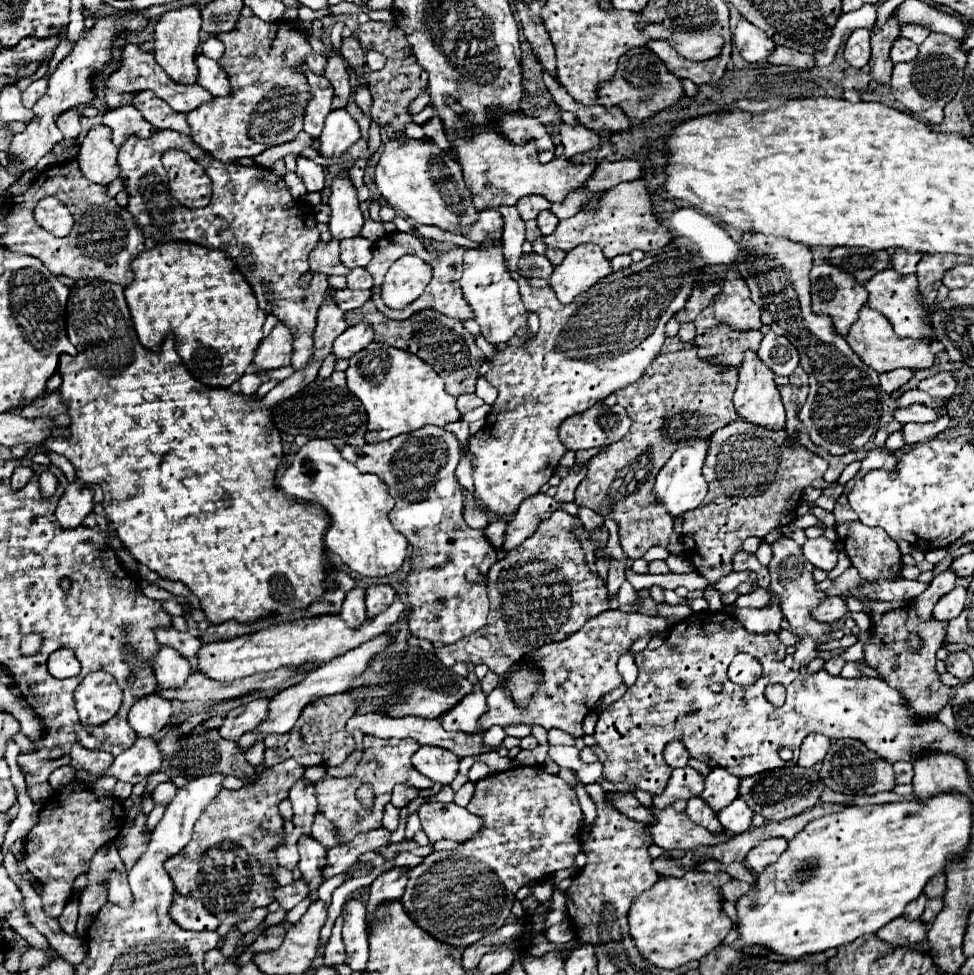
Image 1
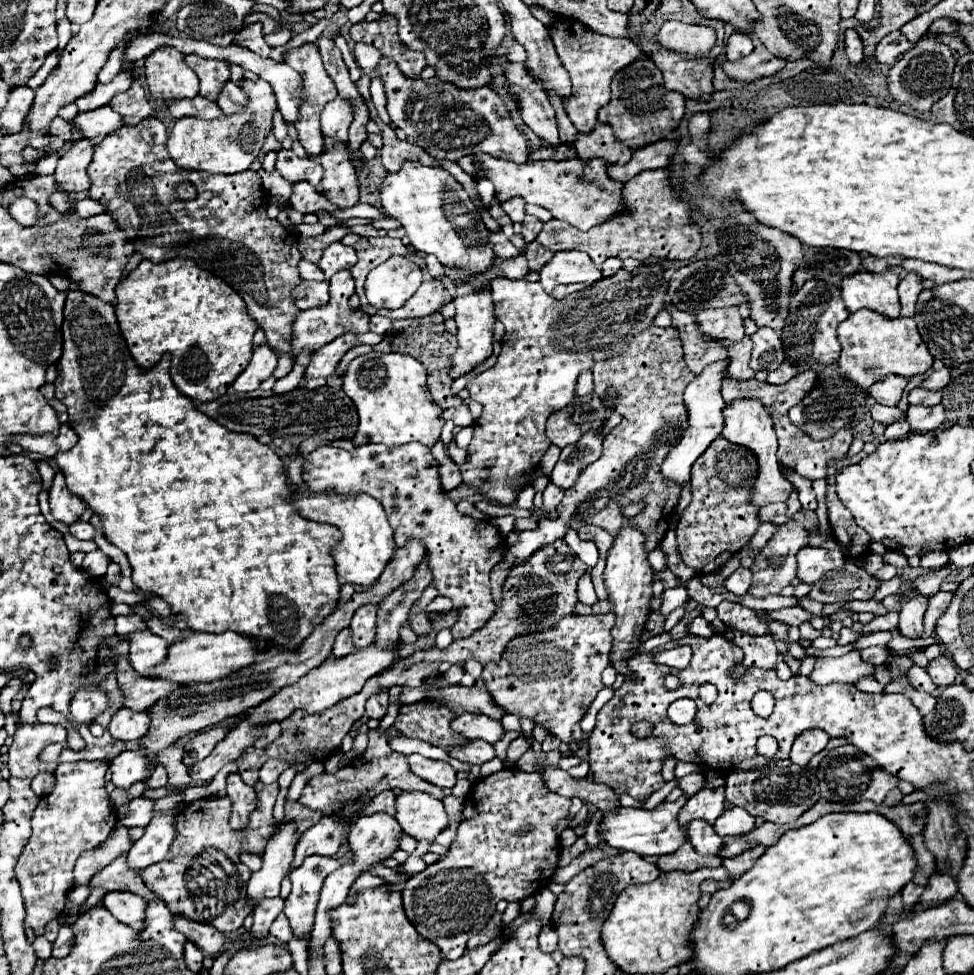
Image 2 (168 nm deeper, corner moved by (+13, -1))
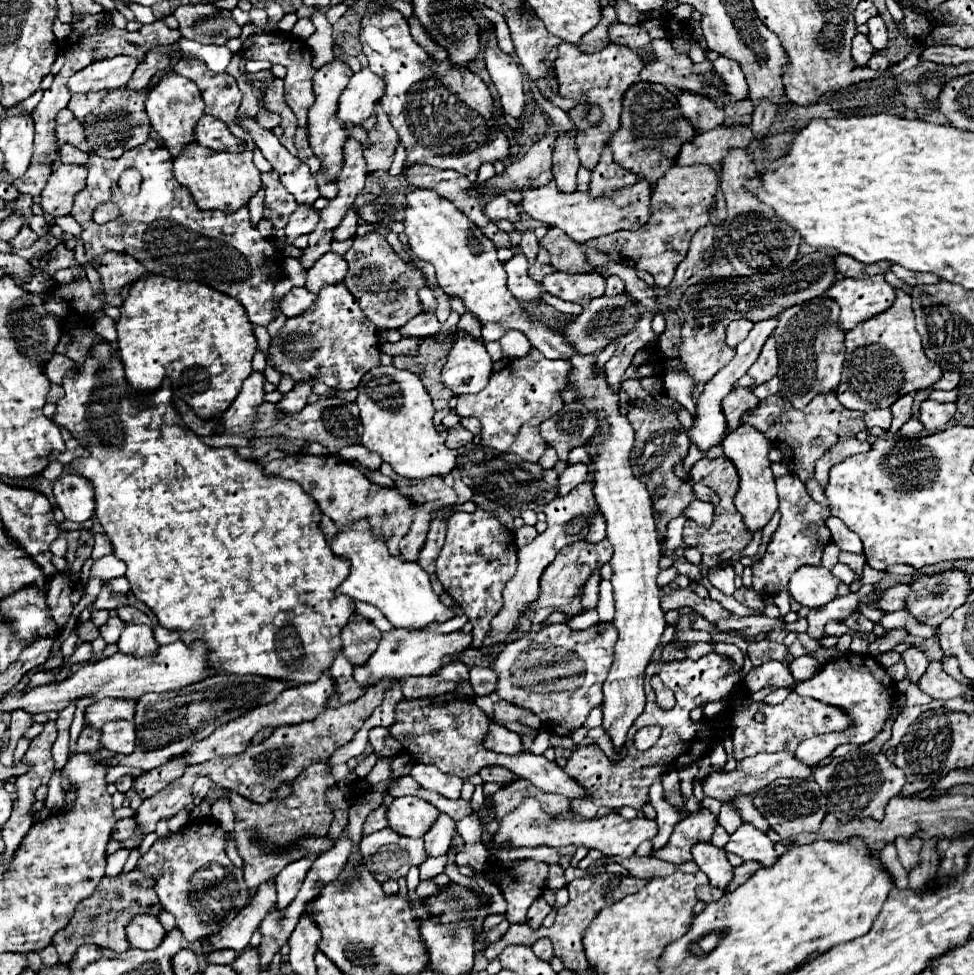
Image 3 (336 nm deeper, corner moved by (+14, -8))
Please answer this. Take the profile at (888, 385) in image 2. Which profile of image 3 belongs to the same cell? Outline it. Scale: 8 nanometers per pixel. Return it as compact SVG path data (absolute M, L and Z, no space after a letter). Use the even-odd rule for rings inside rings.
M912 394L900 396L900 400L896 400L896 404L892 404L890 412L892 412L892 426L890 426L890 430L884 431L884 434L896 434L900 430L900 426L904 422L908 422L910 412L912 412Z

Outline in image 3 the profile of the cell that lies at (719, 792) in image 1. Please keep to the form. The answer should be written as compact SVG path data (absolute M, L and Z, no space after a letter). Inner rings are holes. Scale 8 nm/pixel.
M700 808L694 814L688 814L684 820L680 820L674 826L674 832L668 840L668 844L660 850L652 850L654 858L682 864L692 860L690 848L696 842L708 842L716 828L716 816L708 808Z

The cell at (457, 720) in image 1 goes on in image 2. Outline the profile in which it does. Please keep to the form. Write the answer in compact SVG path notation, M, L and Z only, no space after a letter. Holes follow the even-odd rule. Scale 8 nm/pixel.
M463 713L457 719L453 719L453 729L457 729L467 739L483 739L487 743L497 743L503 739L505 729L499 721L485 717L485 715L473 715Z

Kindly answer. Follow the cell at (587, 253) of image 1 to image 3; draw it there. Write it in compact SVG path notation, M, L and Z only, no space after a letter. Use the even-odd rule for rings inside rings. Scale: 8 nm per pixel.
M552 272L542 280L546 292L576 304L588 304L590 298L604 294L604 276L602 274L566 274Z

